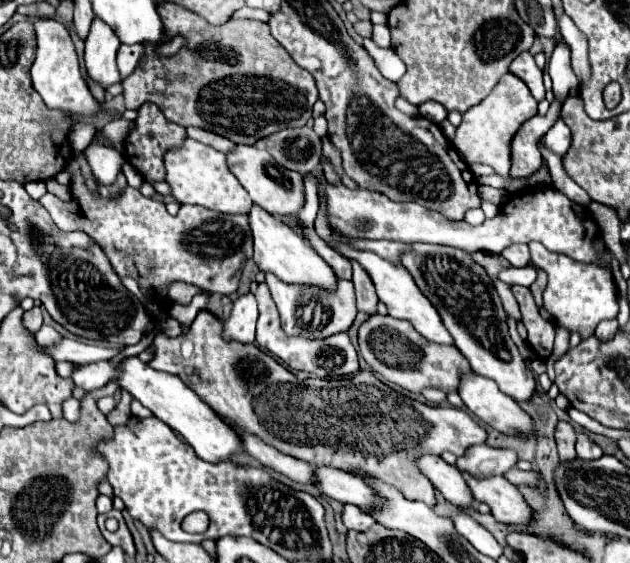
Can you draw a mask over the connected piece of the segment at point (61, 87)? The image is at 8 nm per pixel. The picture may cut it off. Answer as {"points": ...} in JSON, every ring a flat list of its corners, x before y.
{"points":[[35,20,33,26,37,34,37,54,31,66,31,80,33,80,33,88,41,94,43,102,49,108,71,112,75,116,93,116,97,112,103,112,103,106,91,94,91,90,87,88,81,76,79,58,73,40,69,36,69,30,57,20]]}

